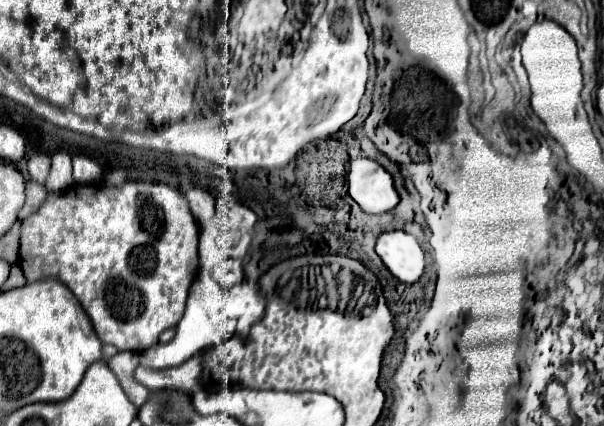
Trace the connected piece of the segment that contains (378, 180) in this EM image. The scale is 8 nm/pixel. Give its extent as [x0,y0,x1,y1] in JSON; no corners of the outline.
[348,159,400,215]

